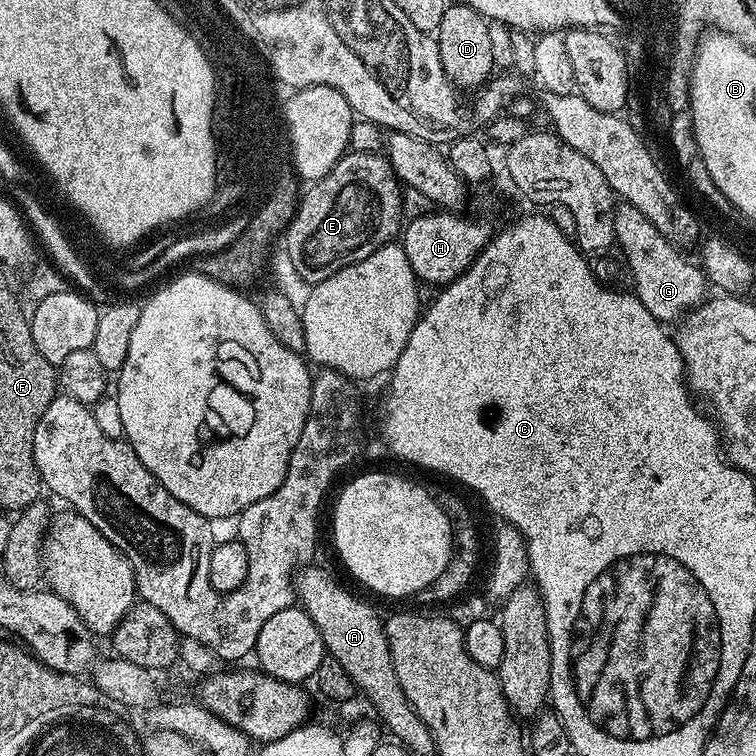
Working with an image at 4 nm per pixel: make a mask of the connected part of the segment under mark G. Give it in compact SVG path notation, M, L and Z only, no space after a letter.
M623 202L617 203L614 208L614 234L620 254L630 265L633 293L656 320L664 324L677 321L705 299L708 283L703 269L680 254L681 249L670 243L656 229L654 222L642 214L642 210Z

